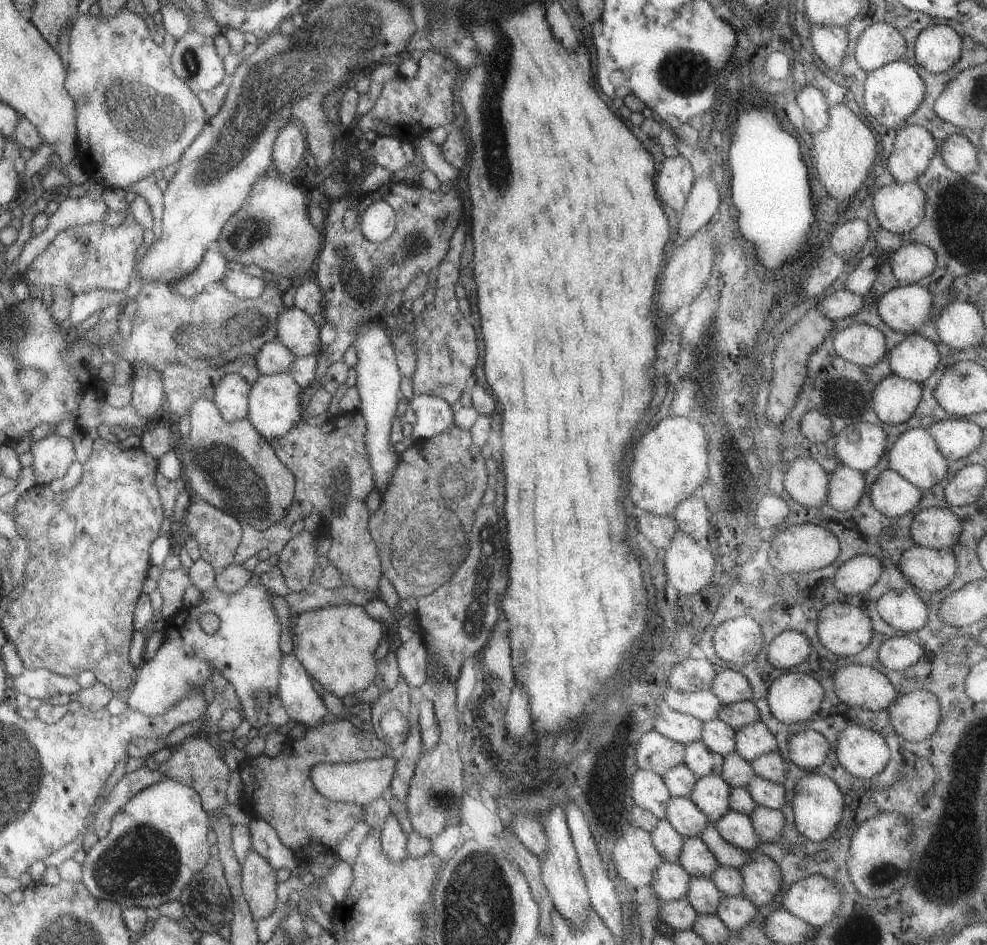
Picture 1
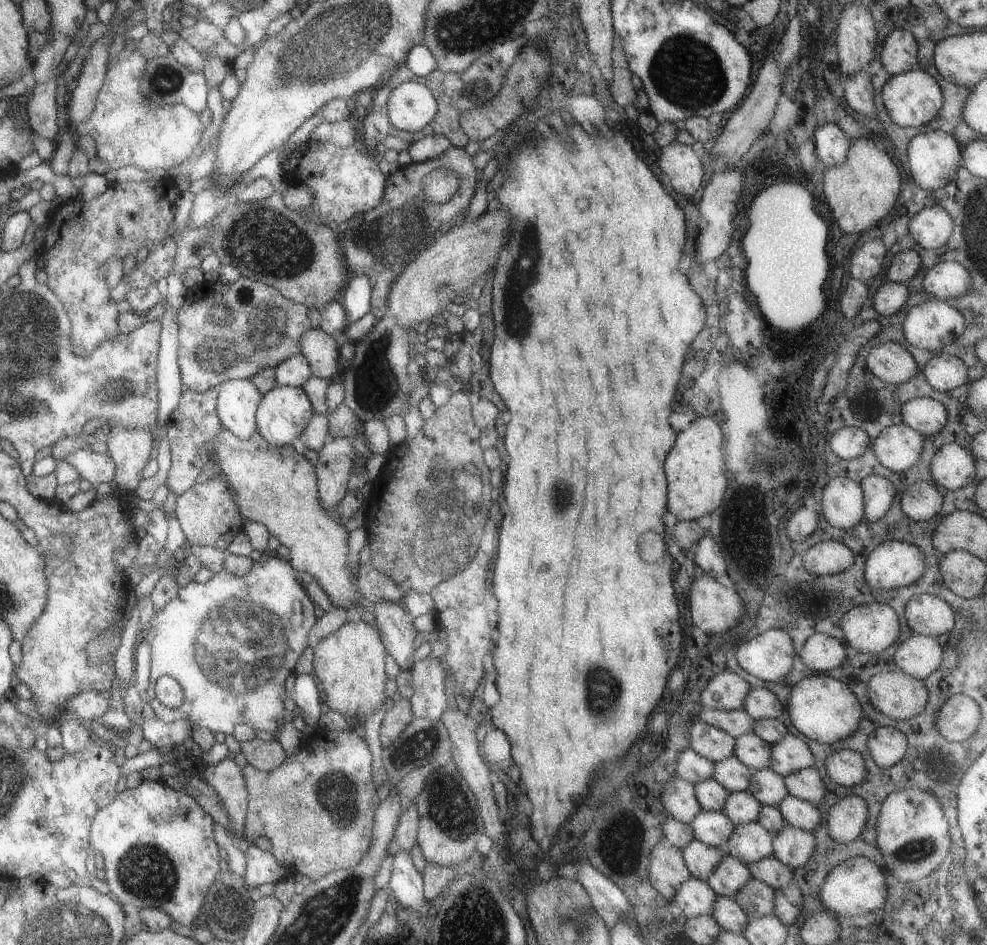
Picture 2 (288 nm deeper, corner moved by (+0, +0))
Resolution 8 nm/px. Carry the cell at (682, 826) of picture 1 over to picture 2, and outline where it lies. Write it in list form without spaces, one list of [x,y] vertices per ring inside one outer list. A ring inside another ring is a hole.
[[[701,810],[699,816],[691,820],[689,826],[693,830],[695,840],[711,848],[723,848],[735,830],[735,824],[723,812],[707,812],[707,810]]]

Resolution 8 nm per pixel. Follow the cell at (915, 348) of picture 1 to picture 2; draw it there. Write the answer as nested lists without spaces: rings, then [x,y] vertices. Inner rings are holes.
[[[941,350],[933,352],[933,358],[923,366],[921,374],[925,382],[939,392],[949,392],[957,386],[969,384],[969,368],[963,364],[963,360],[943,354]]]

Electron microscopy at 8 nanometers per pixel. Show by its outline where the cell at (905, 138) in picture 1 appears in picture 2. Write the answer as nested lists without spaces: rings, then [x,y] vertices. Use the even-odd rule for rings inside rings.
[[[925,132],[909,140],[905,160],[915,184],[935,190],[961,170],[961,146],[947,132]]]

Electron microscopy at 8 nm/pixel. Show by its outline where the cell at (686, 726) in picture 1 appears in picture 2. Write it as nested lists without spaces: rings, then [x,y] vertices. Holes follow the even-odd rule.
[[[695,720],[689,730],[689,750],[715,764],[733,756],[735,738],[719,728]]]

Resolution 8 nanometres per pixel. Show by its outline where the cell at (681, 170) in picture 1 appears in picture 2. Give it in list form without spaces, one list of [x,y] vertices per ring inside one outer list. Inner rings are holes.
[[[677,140],[661,148],[657,164],[661,172],[669,178],[673,190],[683,196],[693,196],[695,190],[701,186],[701,182],[707,178],[703,174],[705,170],[699,162],[697,152],[691,146],[679,144]]]

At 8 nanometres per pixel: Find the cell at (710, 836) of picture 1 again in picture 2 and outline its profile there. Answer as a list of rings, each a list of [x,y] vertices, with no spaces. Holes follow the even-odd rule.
[[[773,856],[765,858],[765,860],[757,862],[757,864],[747,864],[747,868],[749,868],[753,878],[757,878],[763,884],[771,886],[775,892],[783,890],[783,888],[787,888],[787,886],[791,886],[795,882],[793,880],[793,870],[787,864],[775,860]]]

